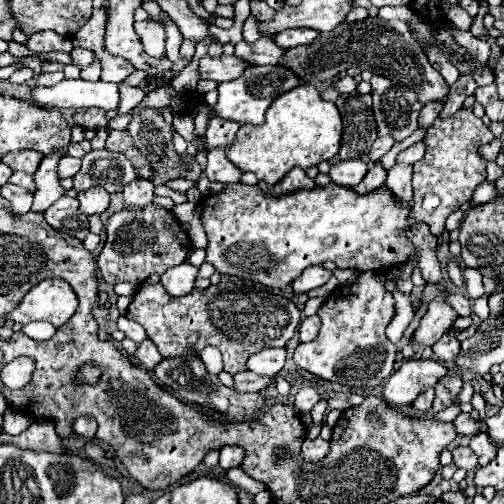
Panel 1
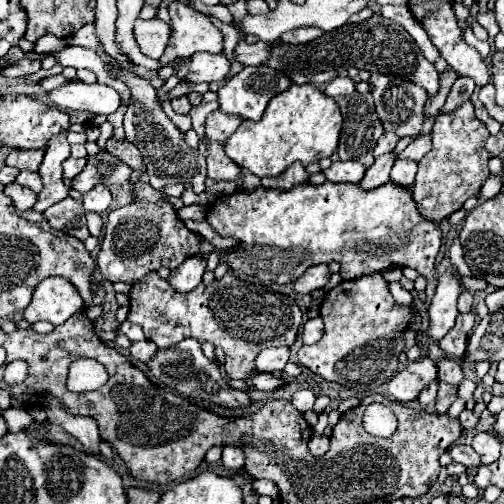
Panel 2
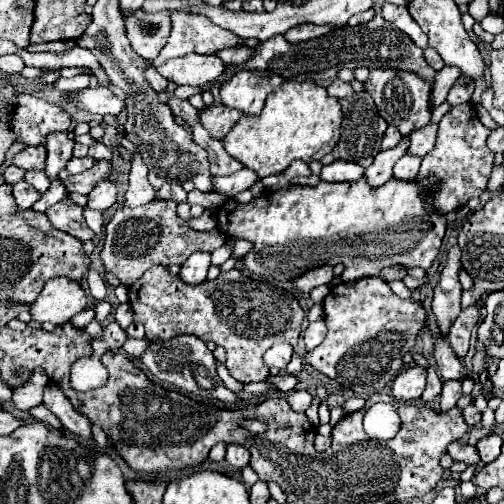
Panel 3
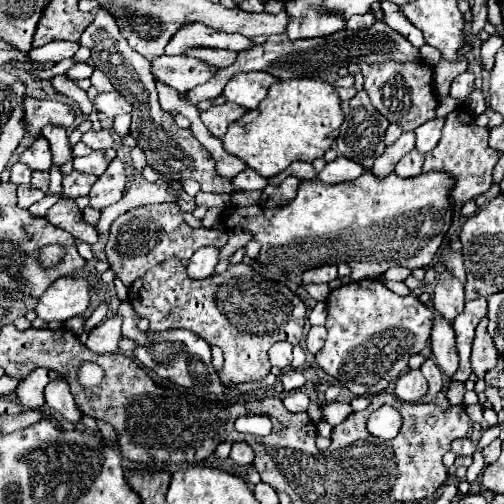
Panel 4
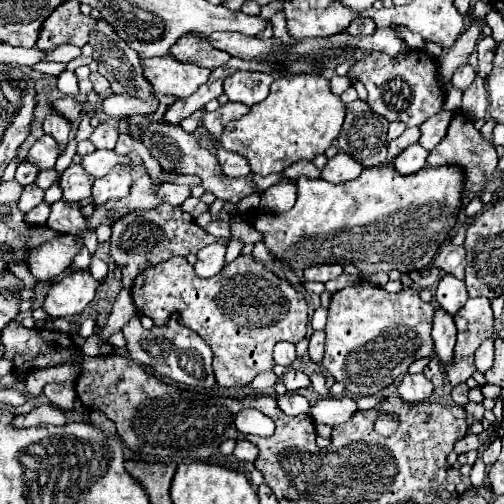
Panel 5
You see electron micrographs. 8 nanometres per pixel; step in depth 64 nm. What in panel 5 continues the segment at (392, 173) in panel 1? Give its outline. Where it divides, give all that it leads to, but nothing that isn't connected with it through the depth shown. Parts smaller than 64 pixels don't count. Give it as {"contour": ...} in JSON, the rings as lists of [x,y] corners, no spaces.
{"contour":[[[412,144],[410,148],[402,150],[394,160],[394,168],[400,172],[400,174],[414,174],[414,172],[420,172],[424,166],[426,166],[426,158],[428,158],[428,150],[422,148],[420,144]]]}

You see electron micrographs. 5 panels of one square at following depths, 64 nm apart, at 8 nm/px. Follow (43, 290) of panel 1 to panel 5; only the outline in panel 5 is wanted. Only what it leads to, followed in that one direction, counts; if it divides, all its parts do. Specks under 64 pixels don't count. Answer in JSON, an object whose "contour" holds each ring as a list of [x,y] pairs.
{"contour":[[[88,272],[64,274],[58,284],[54,284],[44,300],[44,310],[50,318],[68,318],[80,314],[96,296],[98,280]]]}

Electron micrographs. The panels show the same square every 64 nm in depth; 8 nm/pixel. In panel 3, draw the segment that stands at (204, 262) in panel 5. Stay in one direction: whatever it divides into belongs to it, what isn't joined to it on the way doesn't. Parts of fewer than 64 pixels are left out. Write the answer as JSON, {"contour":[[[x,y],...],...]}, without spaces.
{"contour":[[[194,252],[180,270],[180,278],[188,284],[200,284],[206,280],[208,268],[210,268],[210,252]]]}

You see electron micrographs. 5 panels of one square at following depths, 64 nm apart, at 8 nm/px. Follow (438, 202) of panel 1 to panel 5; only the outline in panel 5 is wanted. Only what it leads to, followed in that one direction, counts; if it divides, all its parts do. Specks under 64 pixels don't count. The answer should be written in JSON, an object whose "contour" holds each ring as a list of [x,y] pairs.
{"contour":[[[456,114],[448,134],[444,136],[444,140],[430,152],[428,156],[428,166],[442,166],[442,164],[460,164],[466,170],[466,184],[464,184],[464,194],[468,192],[482,192],[486,186],[486,180],[492,176],[492,172],[498,166],[498,156],[492,144],[488,144],[480,130],[474,128],[474,122],[466,116],[466,114]]]}

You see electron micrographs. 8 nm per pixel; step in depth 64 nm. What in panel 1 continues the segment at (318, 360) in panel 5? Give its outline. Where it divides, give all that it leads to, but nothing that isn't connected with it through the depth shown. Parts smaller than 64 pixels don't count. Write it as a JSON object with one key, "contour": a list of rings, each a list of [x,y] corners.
{"contour":[[[318,316],[304,318],[300,324],[300,342],[314,340],[318,336],[318,330],[320,330],[320,318]]]}

